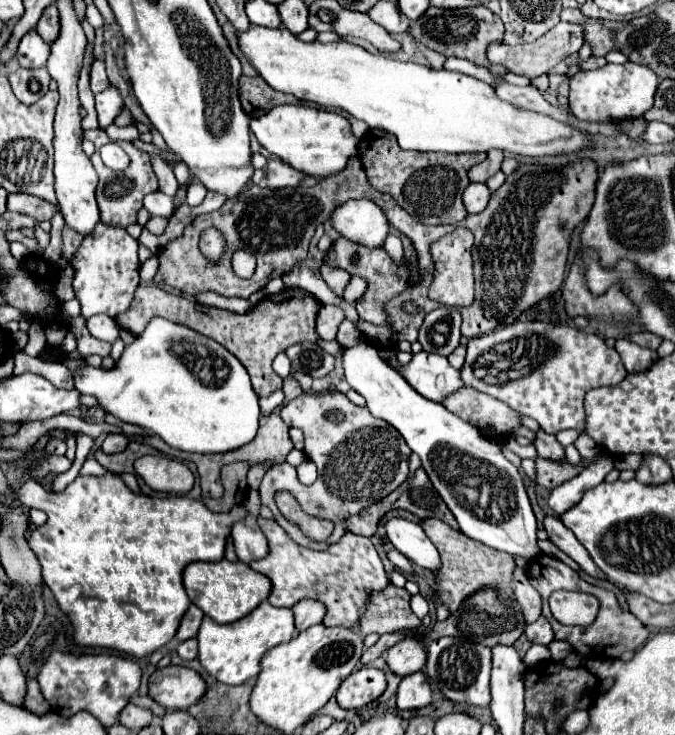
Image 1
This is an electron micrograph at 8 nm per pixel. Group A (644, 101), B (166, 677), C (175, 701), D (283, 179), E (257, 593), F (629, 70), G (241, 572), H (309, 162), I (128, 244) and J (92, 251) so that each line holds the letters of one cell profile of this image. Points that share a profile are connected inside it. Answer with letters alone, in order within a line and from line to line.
A F
B C
D
E G
H
I J

